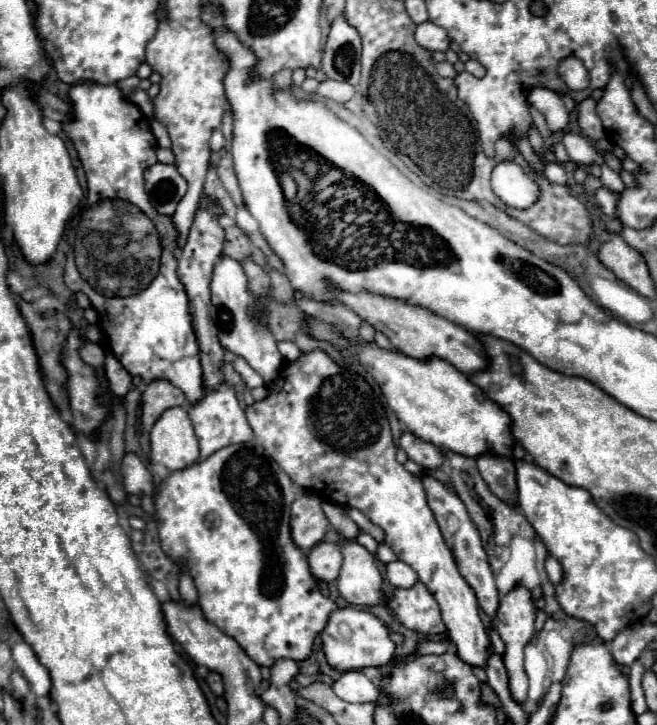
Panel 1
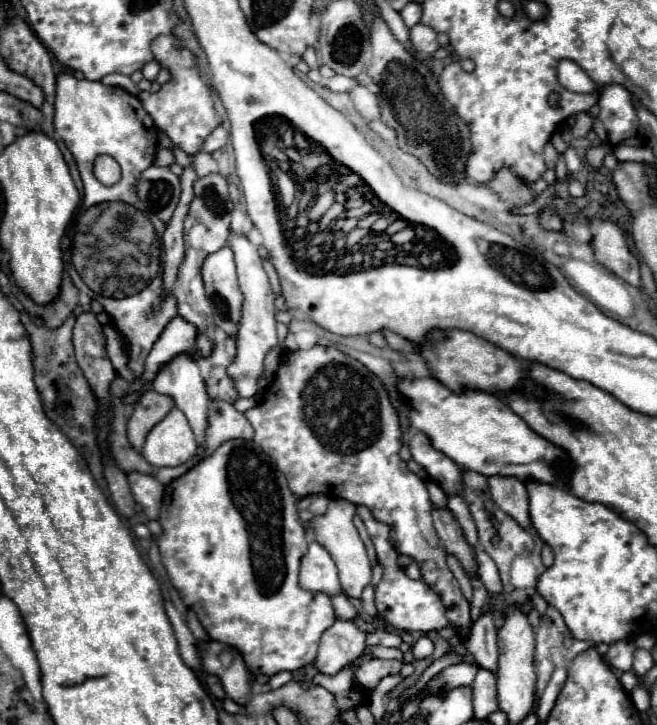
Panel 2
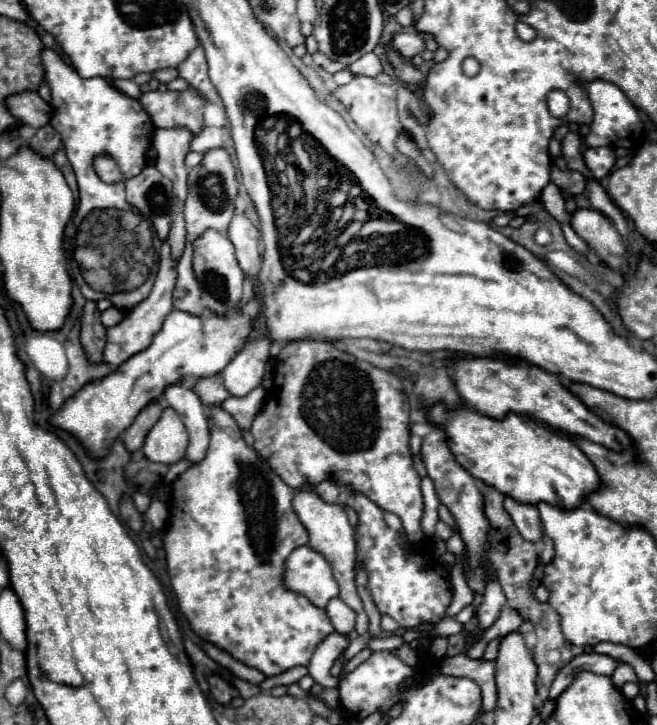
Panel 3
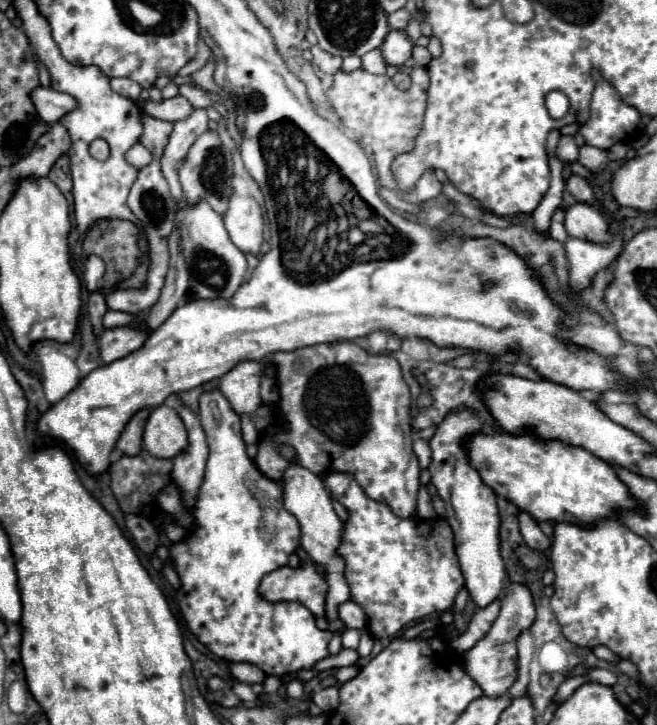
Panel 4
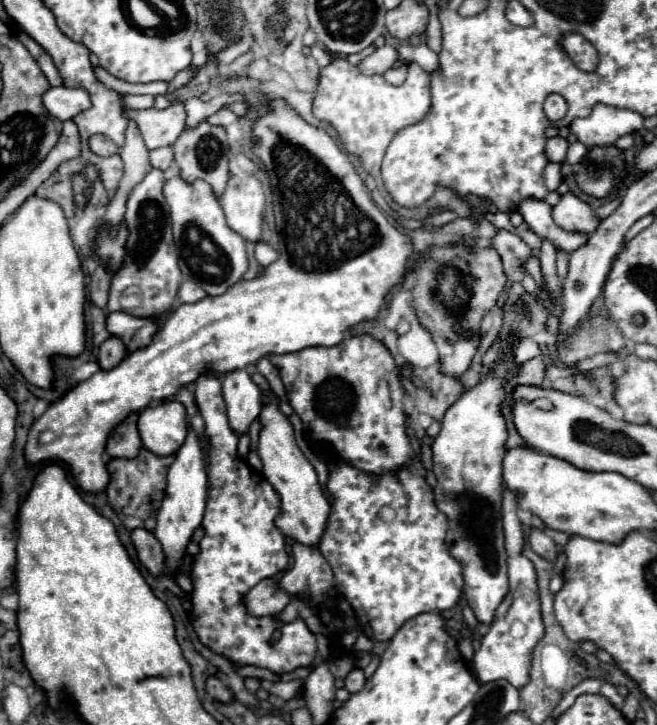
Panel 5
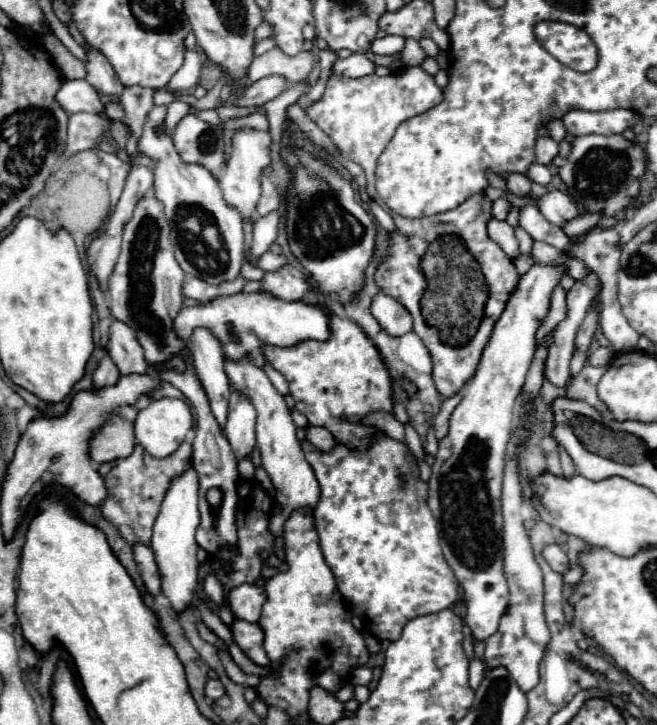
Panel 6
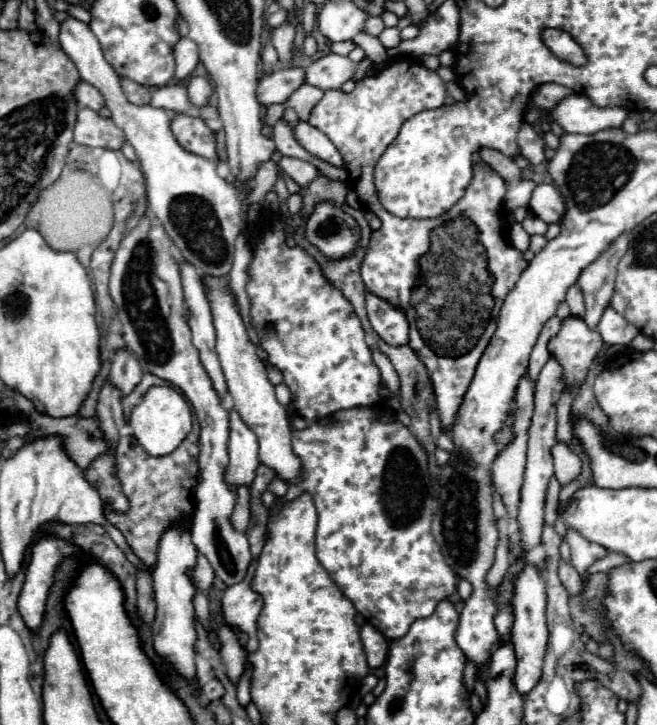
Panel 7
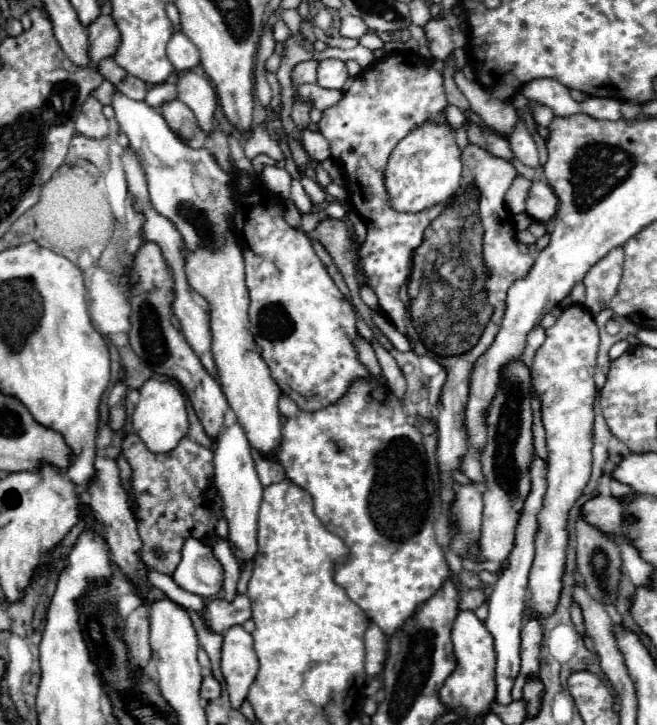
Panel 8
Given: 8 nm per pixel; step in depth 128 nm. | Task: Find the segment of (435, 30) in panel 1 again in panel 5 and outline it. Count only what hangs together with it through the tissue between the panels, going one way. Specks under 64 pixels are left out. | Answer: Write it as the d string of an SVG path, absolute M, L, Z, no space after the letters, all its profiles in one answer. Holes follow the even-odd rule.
M384 44L382 48L376 48L366 60L358 64L362 74L384 74L388 68L392 68L400 60L398 50L394 44Z

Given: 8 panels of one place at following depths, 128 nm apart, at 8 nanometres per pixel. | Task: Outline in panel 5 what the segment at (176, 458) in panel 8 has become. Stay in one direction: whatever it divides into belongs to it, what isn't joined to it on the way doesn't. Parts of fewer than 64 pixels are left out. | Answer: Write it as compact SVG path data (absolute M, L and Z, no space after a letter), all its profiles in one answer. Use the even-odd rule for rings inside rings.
M146 448L140 450L140 454L132 460L122 460L122 458L112 458L108 462L108 472L110 472L110 482L106 488L108 494L108 502L112 504L112 508L118 512L122 524L128 530L134 528L146 528L146 530L154 530L156 526L156 510L160 508L162 500L164 500L164 490L166 490L166 474L170 464L174 462L174 456L156 456L152 452L148 452Z

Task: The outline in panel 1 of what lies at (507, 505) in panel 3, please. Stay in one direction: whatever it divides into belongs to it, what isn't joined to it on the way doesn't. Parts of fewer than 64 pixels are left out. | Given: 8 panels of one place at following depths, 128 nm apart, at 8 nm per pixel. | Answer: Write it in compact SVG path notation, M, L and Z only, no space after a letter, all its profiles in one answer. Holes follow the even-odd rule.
M480 454L478 458L478 470L482 478L486 480L488 488L506 504L516 504L518 494L516 494L516 468L508 456L500 454Z

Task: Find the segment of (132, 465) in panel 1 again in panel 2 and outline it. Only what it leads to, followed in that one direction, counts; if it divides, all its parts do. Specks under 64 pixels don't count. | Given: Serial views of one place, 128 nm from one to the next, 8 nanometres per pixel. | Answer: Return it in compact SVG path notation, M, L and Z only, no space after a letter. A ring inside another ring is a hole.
M130 472L128 482L130 482L132 496L144 508L144 514L148 518L158 518L164 486L154 476L148 476L142 472Z

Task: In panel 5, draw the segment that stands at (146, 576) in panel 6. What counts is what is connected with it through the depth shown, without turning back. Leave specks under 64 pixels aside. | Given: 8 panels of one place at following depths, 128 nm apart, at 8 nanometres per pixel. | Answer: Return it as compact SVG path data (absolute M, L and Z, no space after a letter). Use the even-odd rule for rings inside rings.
M136 528L132 530L132 542L136 546L138 560L148 568L150 574L158 576L166 566L164 566L164 552L156 536L146 528Z

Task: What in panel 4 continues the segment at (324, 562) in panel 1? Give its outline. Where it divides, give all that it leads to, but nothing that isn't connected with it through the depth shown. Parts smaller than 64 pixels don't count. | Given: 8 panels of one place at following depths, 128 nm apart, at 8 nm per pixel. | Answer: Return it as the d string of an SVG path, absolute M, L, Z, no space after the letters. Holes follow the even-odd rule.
M298 550L298 558L300 558L300 564L296 568L286 564L284 568L278 568L266 574L262 580L260 592L266 600L272 600L272 602L278 602L278 600L300 602L314 616L324 618L328 582L318 572L316 564L304 550Z

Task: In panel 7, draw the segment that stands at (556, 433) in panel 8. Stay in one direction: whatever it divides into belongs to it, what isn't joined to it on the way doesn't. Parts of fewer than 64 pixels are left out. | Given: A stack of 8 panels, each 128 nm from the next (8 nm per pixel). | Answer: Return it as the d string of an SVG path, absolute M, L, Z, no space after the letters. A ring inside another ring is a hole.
M576 316L566 318L558 336L548 342L550 354L554 354L564 368L566 384L574 386L572 392L578 392L578 386L586 378L588 368L594 364L602 348L602 336L596 330L590 330L584 320ZM554 444L552 456L554 456L554 474L562 486L580 474L580 458L572 452L572 448L564 444Z

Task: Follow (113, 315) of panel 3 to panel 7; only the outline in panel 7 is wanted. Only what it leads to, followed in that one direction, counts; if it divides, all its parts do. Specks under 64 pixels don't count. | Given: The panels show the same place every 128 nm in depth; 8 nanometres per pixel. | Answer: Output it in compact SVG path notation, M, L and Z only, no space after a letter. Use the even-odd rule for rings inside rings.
M120 348L112 356L112 368L110 368L110 380L112 384L126 396L134 390L134 386L142 380L142 368L140 362L128 348Z

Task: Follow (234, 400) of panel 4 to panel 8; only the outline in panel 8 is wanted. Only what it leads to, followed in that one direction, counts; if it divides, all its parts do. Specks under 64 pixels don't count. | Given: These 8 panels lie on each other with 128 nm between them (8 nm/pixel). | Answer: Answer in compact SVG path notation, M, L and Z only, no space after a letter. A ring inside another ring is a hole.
M238 422L224 428L216 438L214 480L222 496L222 514L228 518L228 524L230 524L228 538L234 544L234 554L242 562L250 560L256 556L256 550L258 550L256 548L256 526L258 526L258 510L260 510L260 500L262 500L262 484L254 468L250 442L246 438L244 428Z

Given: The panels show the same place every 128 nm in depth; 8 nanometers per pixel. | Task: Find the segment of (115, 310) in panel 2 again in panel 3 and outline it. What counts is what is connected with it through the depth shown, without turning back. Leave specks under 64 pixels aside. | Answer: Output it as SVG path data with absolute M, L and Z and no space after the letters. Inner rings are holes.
M153 269L148 280L146 280L140 288L136 288L134 292L124 292L124 294L114 294L114 296L110 296L114 308L124 310L124 312L130 312L132 308L136 308L136 306L150 294L150 290L152 290L155 281L155 276L156 269Z

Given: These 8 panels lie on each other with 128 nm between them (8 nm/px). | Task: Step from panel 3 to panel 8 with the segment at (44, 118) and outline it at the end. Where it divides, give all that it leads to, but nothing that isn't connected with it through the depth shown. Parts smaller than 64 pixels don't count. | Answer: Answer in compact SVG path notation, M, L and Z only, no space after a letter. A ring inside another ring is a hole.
M104 80L96 90L92 90L92 98L96 98L100 104L110 104L112 102L112 94L114 94L114 86L108 82L108 80Z

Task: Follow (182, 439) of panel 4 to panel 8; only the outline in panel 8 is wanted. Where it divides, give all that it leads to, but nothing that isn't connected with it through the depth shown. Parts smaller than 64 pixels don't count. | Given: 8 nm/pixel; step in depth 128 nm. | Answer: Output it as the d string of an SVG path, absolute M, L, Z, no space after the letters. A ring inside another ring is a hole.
M150 378L140 388L140 402L132 414L132 428L146 444L150 452L166 454L188 434L188 416L186 416L186 400L182 392L172 382L160 382Z

